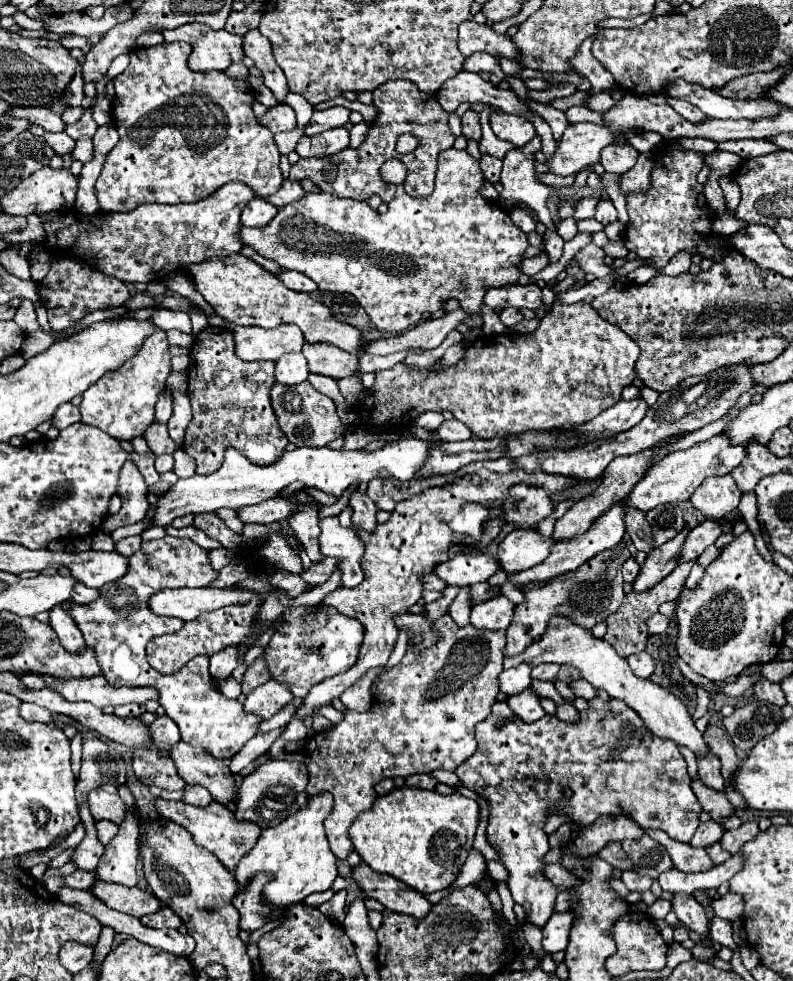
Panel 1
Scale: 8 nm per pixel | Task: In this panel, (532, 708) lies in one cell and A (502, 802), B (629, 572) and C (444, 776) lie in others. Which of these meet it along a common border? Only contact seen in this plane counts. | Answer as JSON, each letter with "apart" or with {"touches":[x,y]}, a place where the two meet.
{"A":{"touches":[519,717]},"B":"apart","C":"apart"}

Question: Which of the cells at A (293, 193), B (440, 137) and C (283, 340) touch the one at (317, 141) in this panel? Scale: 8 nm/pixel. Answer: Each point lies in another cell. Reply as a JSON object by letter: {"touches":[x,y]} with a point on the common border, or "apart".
{"A":"apart","B":{"touches":[325,156]},"C":"apart"}

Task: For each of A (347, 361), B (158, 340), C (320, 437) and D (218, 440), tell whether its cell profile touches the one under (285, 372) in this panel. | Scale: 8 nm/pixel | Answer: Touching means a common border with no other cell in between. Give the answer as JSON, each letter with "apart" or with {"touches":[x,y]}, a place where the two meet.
{"A":{"touches":[306,361]},"B":"apart","C":{"touches":[291,385]},"D":{"touches":[273,373]}}

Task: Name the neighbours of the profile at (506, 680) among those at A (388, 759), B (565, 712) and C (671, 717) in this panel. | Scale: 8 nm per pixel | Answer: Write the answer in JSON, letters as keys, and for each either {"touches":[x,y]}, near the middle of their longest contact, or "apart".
{"A":{"touches":[497,680]},"B":"apart","C":{"touches":[518,664]}}

